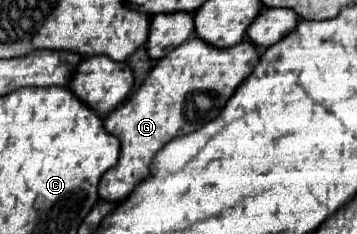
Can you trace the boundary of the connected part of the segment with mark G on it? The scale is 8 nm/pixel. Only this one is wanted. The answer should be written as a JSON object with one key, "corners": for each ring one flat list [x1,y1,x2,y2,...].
{"corners":[[190,37,170,55,160,59,140,89,104,119,104,129,120,141,122,149,118,163,100,179,100,199,114,203,124,201,148,175,154,155,174,137,188,135,212,121,222,111,234,89,252,73,258,59,260,53,248,39,230,49,214,49,200,37]]}

